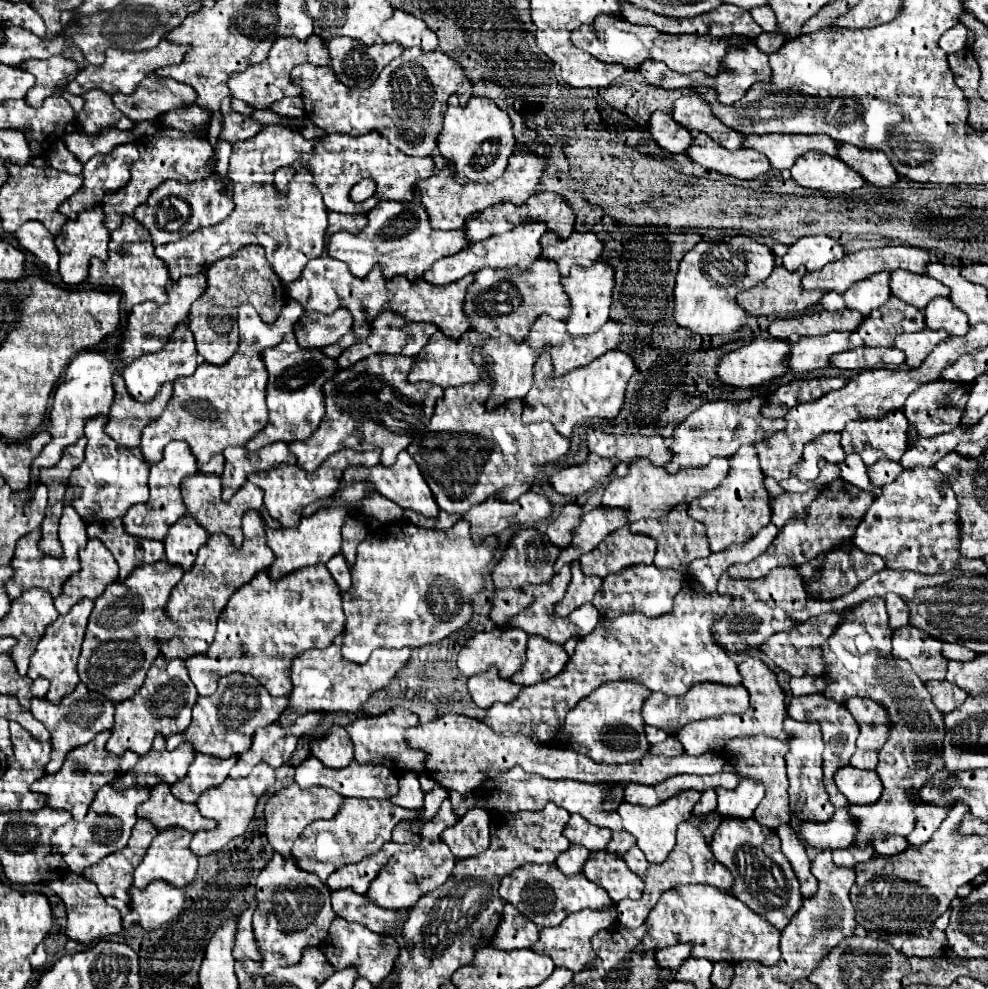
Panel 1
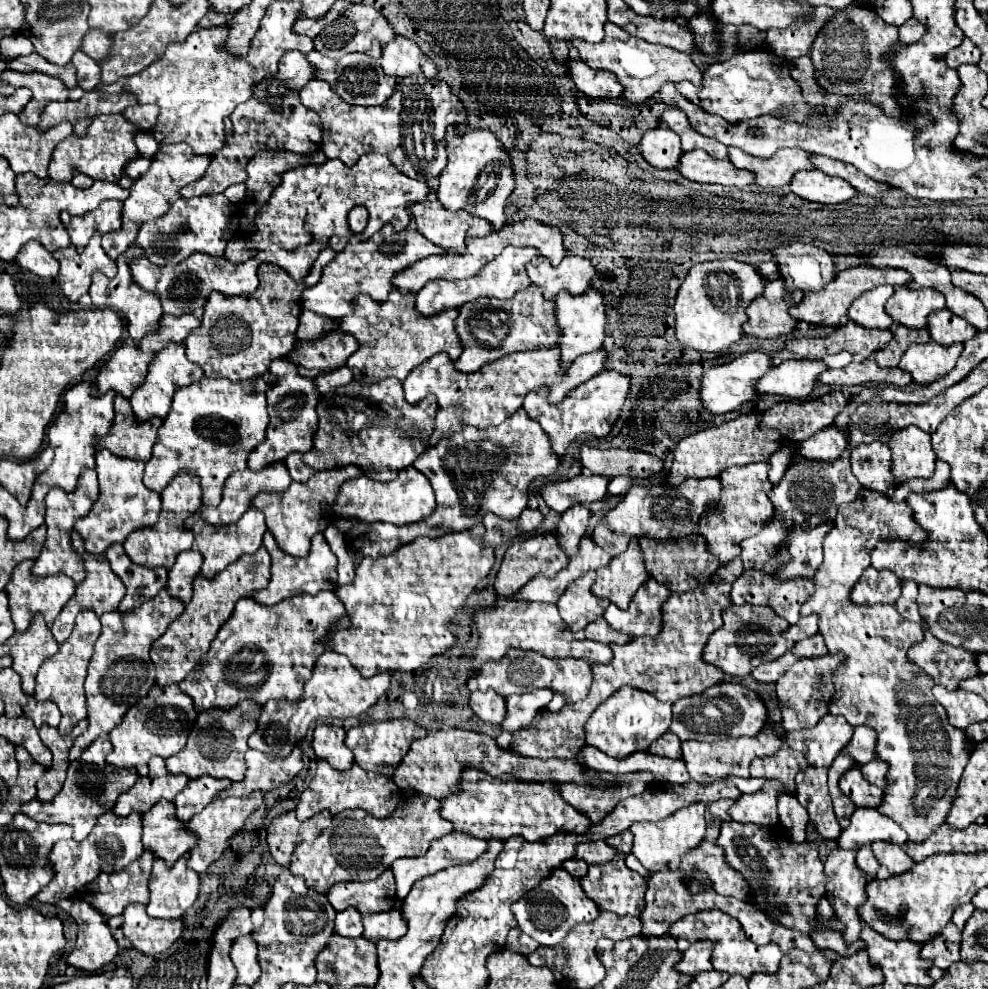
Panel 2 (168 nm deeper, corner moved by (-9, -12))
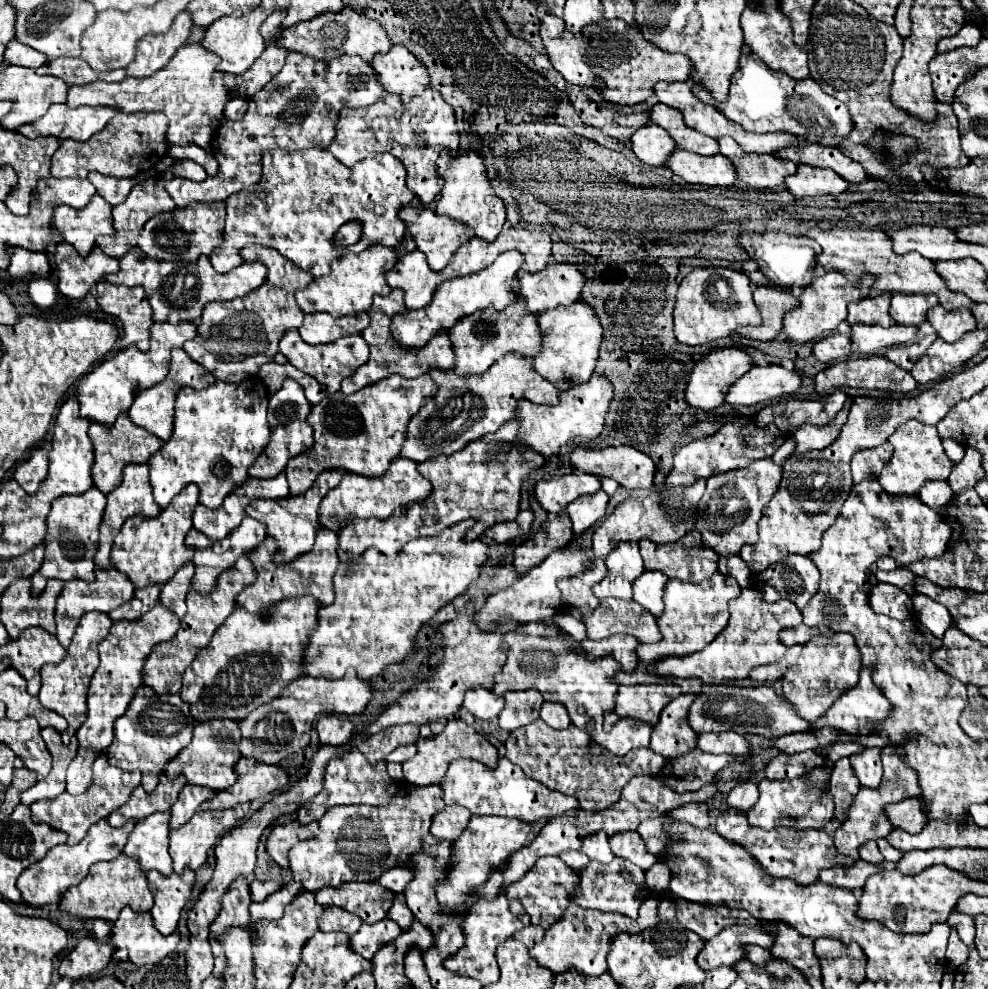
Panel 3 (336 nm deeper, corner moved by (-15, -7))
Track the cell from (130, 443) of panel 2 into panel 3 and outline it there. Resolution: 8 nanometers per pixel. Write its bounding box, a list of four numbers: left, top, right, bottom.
[89,415,163,495]

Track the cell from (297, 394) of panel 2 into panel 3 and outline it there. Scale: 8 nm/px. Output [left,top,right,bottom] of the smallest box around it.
[249,379,313,479]

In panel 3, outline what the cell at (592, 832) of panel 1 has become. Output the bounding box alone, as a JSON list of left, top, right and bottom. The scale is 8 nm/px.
[581,831,613,863]

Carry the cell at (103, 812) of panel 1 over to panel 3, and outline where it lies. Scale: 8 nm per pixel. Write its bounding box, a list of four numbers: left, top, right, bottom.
[17,819,135,907]

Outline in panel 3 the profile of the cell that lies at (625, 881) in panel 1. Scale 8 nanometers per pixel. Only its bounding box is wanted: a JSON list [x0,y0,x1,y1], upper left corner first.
[573,857,651,919]

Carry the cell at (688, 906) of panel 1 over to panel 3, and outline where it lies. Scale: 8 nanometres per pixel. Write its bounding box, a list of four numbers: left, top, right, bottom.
[745,945,771,965]

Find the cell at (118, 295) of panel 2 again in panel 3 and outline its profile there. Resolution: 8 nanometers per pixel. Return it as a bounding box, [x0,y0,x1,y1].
[97,283,151,351]

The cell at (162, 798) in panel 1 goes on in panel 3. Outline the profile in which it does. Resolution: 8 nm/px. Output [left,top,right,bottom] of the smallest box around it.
[123,813,173,875]

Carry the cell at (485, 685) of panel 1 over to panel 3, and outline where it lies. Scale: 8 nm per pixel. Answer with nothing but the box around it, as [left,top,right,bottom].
[463,689,505,721]

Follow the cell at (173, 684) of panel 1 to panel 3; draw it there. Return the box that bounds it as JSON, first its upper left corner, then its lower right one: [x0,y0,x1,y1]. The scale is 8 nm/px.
[107,687,195,791]

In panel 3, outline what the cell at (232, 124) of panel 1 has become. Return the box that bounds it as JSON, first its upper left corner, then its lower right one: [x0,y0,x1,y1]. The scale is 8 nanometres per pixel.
[167,53,385,209]

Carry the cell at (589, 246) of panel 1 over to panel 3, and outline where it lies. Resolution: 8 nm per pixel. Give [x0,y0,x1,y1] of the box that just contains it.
[517,263,585,315]

